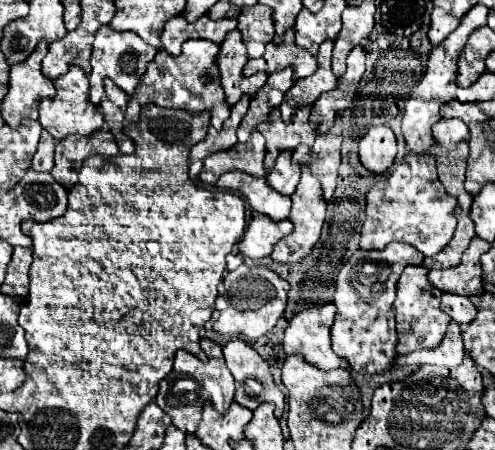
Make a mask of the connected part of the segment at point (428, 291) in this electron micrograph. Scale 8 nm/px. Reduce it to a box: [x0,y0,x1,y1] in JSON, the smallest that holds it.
[394,265,450,355]

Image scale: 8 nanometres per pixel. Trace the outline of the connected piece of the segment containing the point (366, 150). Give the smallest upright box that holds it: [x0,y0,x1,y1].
[360,125,396,175]

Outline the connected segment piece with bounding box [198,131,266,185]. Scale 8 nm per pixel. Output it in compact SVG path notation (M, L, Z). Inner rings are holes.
M254 131L248 143L238 143L230 151L218 151L204 159L202 177L198 179L206 185L214 185L222 173L242 171L254 177L264 177L264 137Z

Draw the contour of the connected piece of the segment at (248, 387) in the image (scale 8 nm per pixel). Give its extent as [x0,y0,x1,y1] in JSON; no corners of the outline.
[224,339,284,417]

